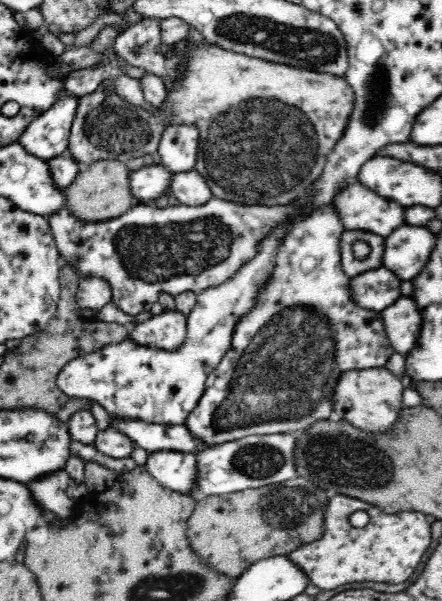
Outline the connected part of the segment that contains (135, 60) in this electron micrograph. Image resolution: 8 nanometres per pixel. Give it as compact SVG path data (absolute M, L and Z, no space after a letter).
M144 17L116 38L112 50L128 64L145 68L149 74L162 79L170 95L174 91L174 78L168 74L166 60L159 50L162 44L160 22L158 17Z

